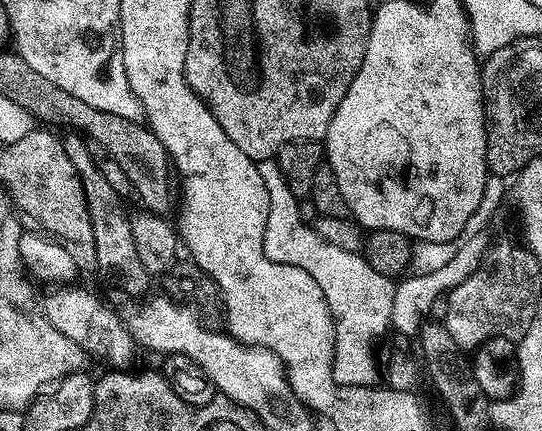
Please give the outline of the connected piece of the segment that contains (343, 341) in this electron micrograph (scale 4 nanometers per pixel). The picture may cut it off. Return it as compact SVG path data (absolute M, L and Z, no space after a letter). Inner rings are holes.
M277 160L259 161L257 166L260 171L260 179L264 179L264 187L268 187L268 203L270 204L268 223L264 231L264 255L268 255L268 259L281 265L300 267L304 271L308 271L308 275L312 275L312 279L316 279L316 283L320 283L320 291L324 291L324 299L328 303L331 315L334 316L334 378L336 383L373 386L376 371L372 357L374 336L391 328L392 295L395 282L389 277L380 275L380 271L373 269L366 262L362 253L349 253L340 251L340 247L332 247L332 243L325 241L313 227L302 222L302 217L298 214L299 198L294 197L292 191L288 191L288 183L284 183Z

